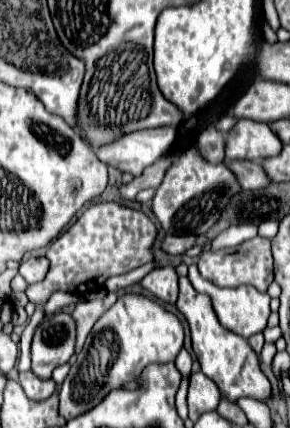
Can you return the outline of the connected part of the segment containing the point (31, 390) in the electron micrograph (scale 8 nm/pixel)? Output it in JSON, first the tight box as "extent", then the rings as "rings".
{"extent":[18,371,54,401],"rings":[[[32,371],[20,373],[18,381],[20,381],[26,397],[32,399],[32,401],[44,401],[44,399],[48,399],[48,397],[54,393],[54,383],[52,383],[52,379],[50,379],[48,383],[44,383],[44,381],[36,379],[36,377],[32,375]]]}

